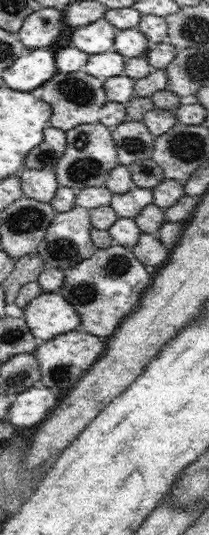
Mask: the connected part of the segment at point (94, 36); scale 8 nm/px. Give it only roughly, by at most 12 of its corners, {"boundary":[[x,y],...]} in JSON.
{"boundary":[[102,17],[72,32],[88,54],[114,49],[115,26]]}

